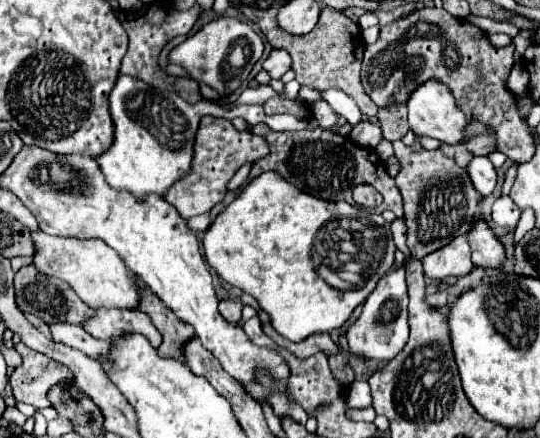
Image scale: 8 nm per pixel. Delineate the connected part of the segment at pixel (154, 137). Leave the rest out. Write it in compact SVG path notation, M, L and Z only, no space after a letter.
M120 76L114 90L110 92L110 114L114 120L114 144L110 150L100 154L98 166L106 176L106 182L116 190L126 190L134 194L140 202L146 200L148 194L164 196L166 190L182 180L182 176L190 174L192 156L194 156L194 136L198 130L198 122L206 114L224 116L224 118L241 117L247 122L247 130L264 122L271 130L298 131L314 130L318 126L313 117L299 119L292 114L266 116L262 105L239 104L231 110L222 110L208 100L200 100L196 104L184 102L178 94L150 86L132 76Z

